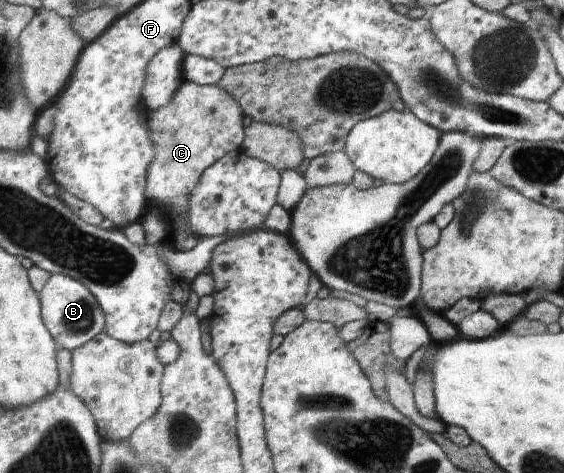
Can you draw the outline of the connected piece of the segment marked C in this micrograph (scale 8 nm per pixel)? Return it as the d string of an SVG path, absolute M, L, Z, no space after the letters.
M189 81L180 86L172 103L145 112L150 139L156 147L156 157L146 175L145 193L152 208L160 207L168 215L169 244L174 251L190 251L204 239L187 222L189 197L210 165L230 152L242 149L245 141L243 114L237 99L220 84L201 86Z

